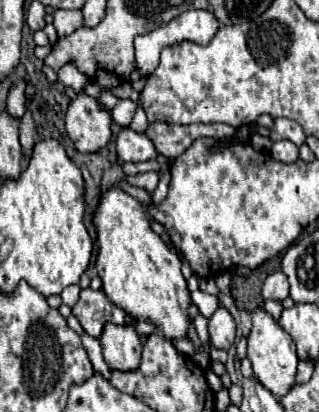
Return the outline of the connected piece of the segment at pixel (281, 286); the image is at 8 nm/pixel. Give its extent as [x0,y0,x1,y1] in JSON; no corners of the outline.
[262,271,288,301]

